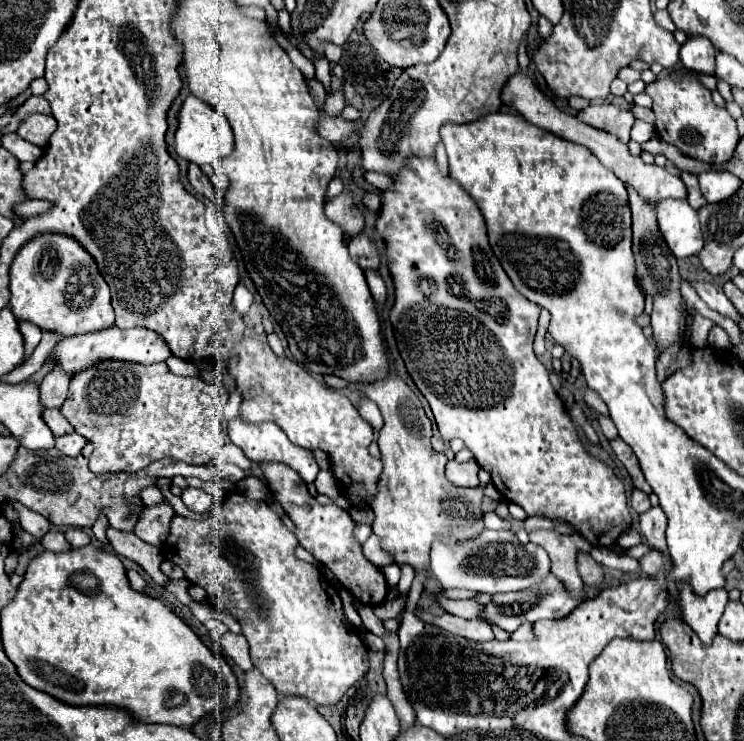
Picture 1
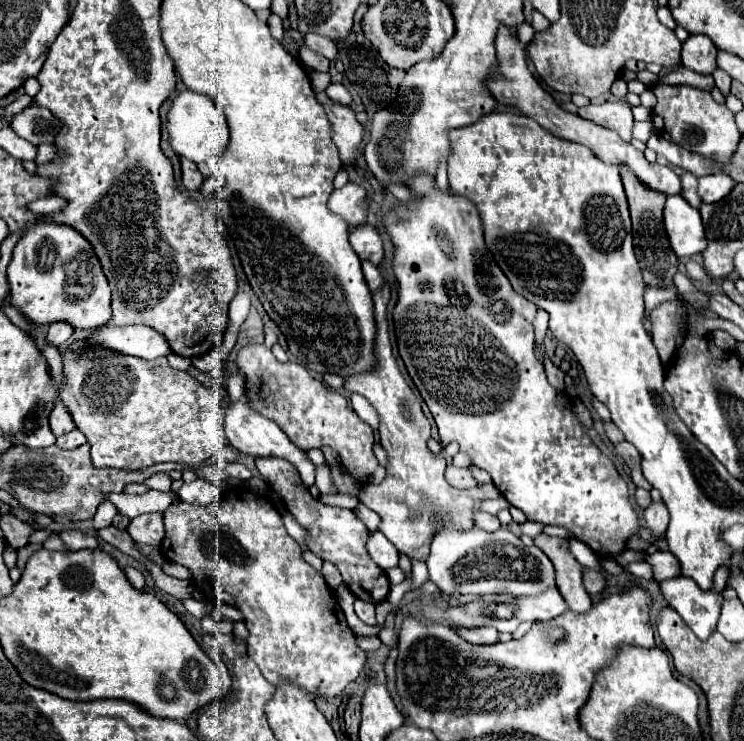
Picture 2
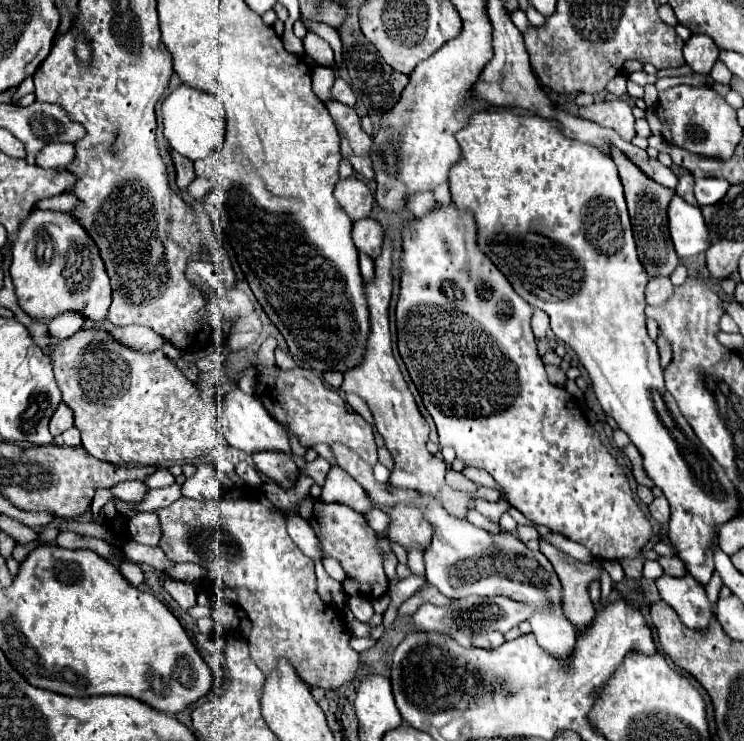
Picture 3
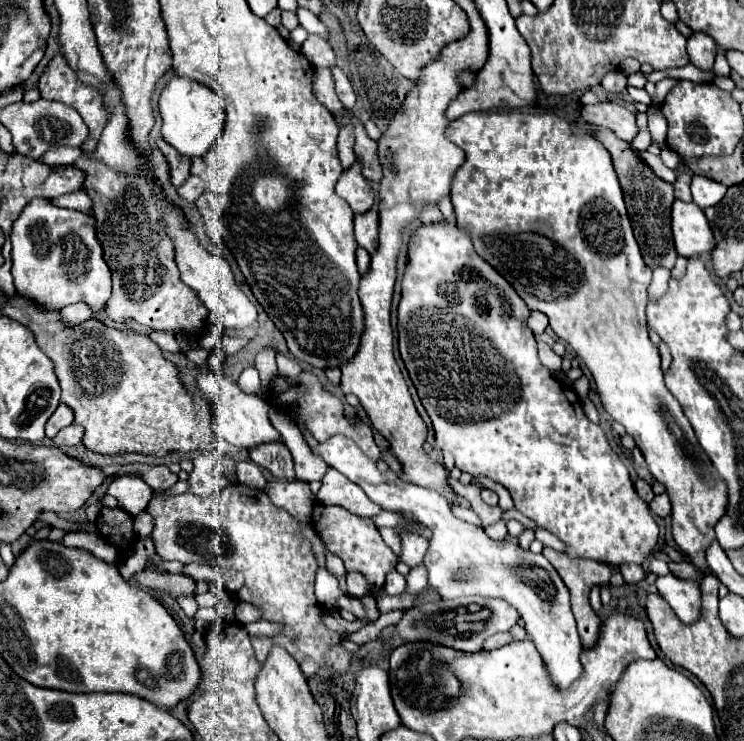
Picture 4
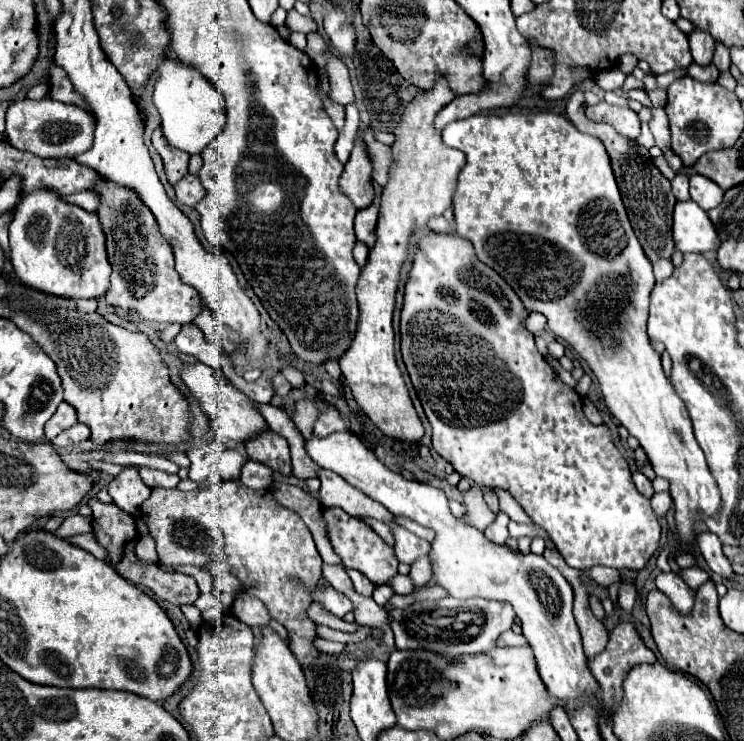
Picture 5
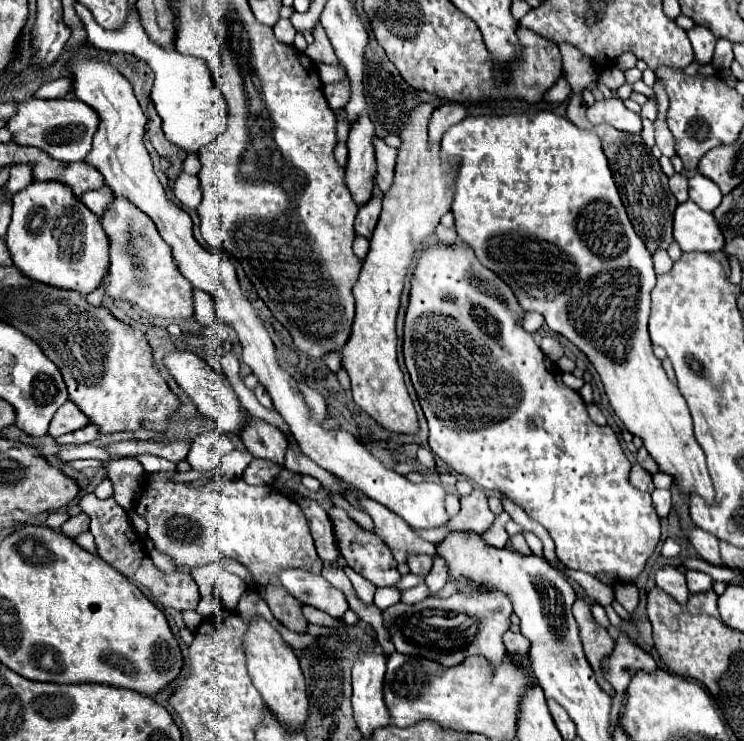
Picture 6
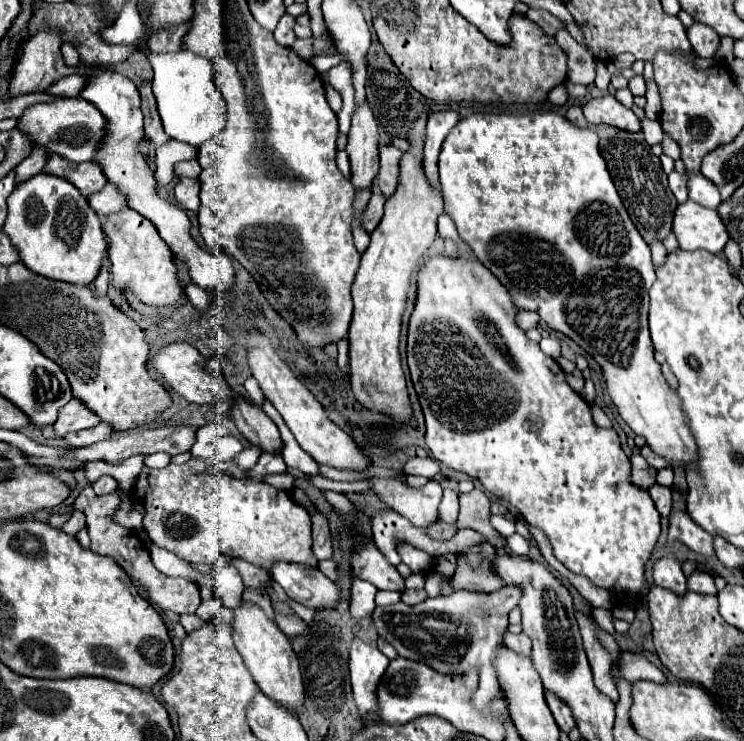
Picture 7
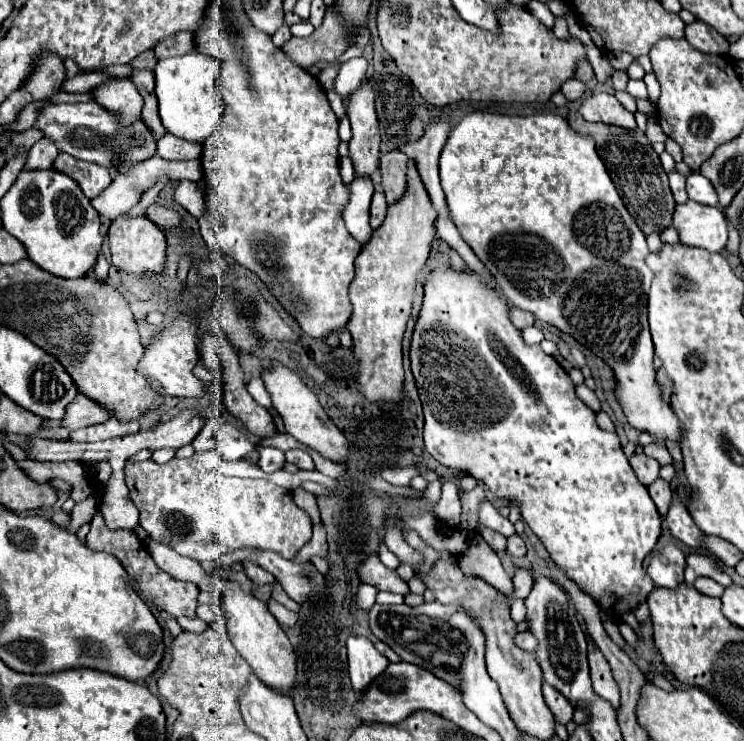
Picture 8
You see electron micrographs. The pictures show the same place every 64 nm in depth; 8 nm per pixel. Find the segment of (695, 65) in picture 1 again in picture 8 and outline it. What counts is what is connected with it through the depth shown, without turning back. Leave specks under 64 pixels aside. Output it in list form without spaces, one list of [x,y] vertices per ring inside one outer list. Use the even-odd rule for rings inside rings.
[[[696,20],[686,26],[686,40],[702,54],[728,54],[728,42],[712,26]]]

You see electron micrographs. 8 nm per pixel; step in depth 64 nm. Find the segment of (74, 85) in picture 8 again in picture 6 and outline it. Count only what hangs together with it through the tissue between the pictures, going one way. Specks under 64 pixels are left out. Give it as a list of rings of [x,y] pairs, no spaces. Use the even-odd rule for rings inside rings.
[[[60,78],[60,80],[54,80],[54,82],[44,82],[36,92],[34,96],[36,98],[66,98],[72,94],[72,86],[70,86],[70,78]]]

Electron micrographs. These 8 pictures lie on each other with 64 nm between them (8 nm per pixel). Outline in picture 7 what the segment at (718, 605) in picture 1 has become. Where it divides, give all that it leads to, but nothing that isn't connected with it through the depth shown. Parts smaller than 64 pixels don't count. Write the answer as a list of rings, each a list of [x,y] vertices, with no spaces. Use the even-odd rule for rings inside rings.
[[[674,556],[660,558],[654,564],[654,582],[662,588],[672,590],[678,596],[684,596],[686,594],[686,576],[680,566],[682,564]]]

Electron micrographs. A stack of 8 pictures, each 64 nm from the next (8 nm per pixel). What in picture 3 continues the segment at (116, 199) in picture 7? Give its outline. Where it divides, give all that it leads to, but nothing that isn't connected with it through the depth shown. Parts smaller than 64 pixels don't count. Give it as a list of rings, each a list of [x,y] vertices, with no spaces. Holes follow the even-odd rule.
[[[68,192],[60,194],[60,196],[52,196],[52,198],[48,198],[48,200],[38,200],[38,202],[34,204],[34,208],[38,208],[38,210],[54,210],[54,212],[70,212],[70,210],[74,210],[76,206],[78,206],[76,196],[72,196],[72,194],[68,194]]]

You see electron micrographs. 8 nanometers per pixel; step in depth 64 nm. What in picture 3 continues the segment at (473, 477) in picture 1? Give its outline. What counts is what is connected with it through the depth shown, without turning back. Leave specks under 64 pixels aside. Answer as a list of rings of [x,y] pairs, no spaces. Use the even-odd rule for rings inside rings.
[[[450,469],[450,471],[446,473],[445,480],[451,488],[469,493],[474,493],[476,491],[477,486],[474,482],[467,479],[463,474],[456,474],[455,476],[453,476],[453,473],[461,472],[455,472]]]

